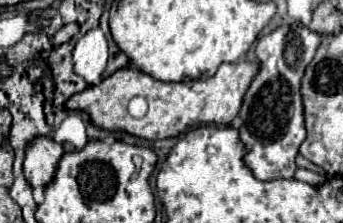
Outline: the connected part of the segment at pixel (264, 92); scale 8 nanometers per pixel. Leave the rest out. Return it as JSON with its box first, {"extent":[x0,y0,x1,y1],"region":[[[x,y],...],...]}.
{"extent":[238,23,320,181],"region":[[[300,23],[278,27],[270,35],[258,39],[256,57],[260,61],[260,69],[244,95],[244,103],[238,113],[238,133],[246,149],[244,163],[260,181],[294,177],[294,159],[298,155],[300,143],[306,139],[300,81],[304,77],[304,69],[314,59],[318,45],[320,35],[308,27],[302,27]]]}

